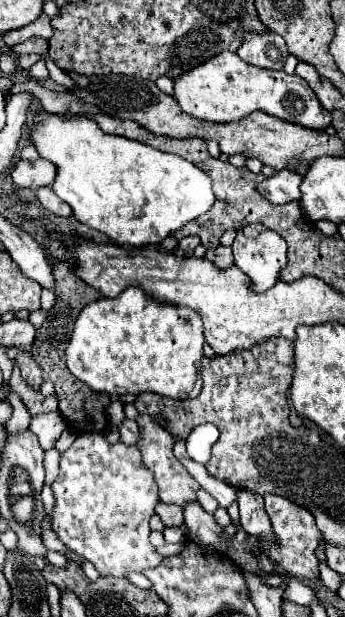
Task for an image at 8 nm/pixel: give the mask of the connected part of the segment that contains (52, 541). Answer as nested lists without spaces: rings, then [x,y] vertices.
[[[45,516],[43,520],[43,542],[47,544],[47,550],[51,552],[61,552],[61,554],[69,554],[67,546],[49,530],[49,516]]]

